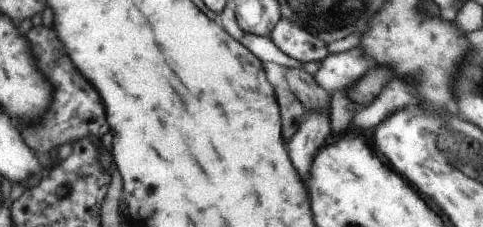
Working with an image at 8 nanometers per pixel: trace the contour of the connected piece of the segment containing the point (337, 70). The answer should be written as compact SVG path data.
M356 46L348 51L327 54L312 77L321 89L330 94L356 83L370 66L363 49Z

